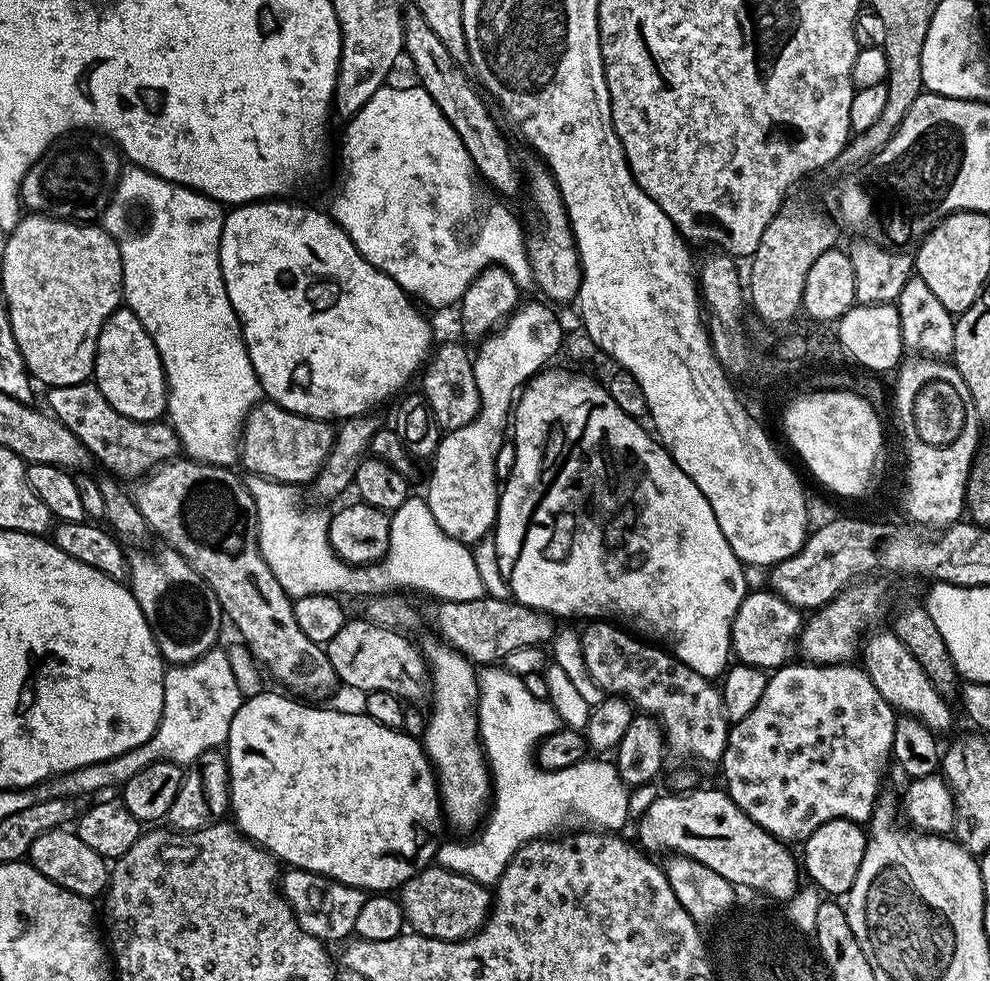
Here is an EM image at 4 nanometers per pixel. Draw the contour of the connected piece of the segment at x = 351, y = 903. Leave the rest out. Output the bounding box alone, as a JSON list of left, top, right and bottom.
[282,868,366,942]

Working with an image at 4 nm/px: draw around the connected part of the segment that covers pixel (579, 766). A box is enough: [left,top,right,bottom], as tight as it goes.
[435,666,629,886]

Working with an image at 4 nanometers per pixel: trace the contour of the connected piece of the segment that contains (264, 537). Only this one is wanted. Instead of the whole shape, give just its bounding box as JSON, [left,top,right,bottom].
[244,473,380,596]

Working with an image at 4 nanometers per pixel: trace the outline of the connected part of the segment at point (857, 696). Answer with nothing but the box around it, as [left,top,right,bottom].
[722,662,898,842]

